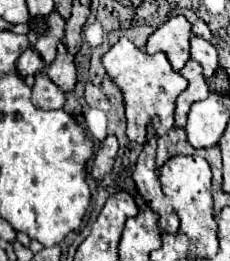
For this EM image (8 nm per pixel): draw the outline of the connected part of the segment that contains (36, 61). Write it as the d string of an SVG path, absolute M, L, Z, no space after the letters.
M26 49L26 51L20 55L20 59L18 59L18 73L20 73L20 75L36 75L36 73L40 73L44 67L46 67L46 65L44 65L42 57L40 57L34 49Z

